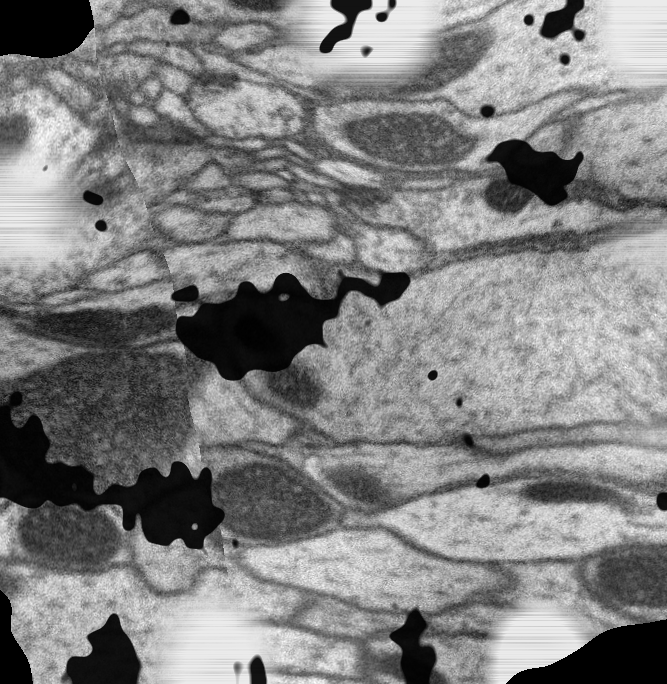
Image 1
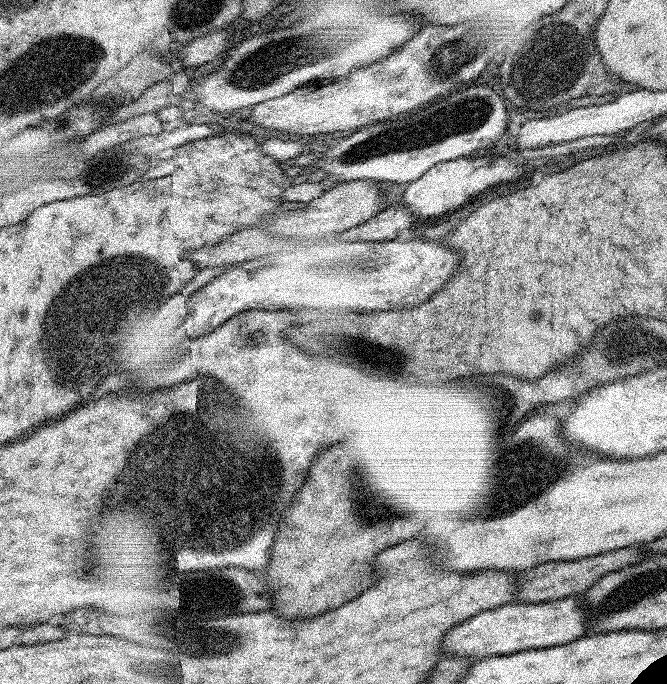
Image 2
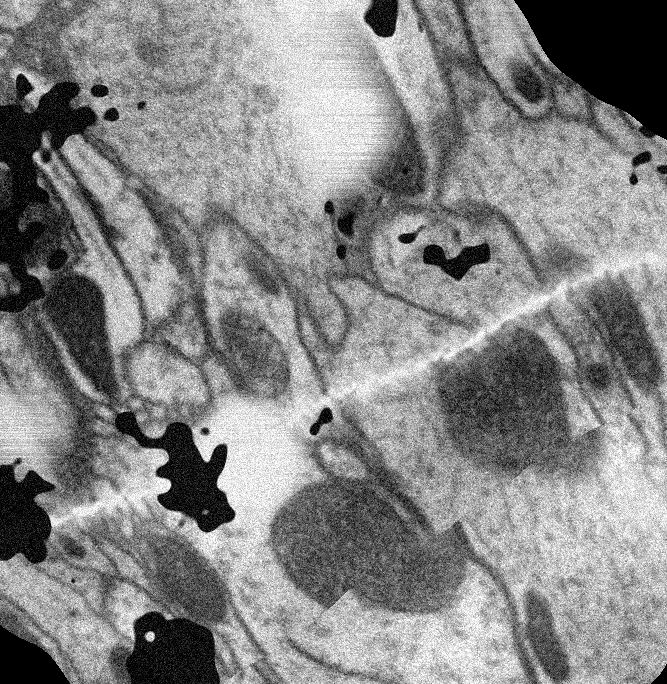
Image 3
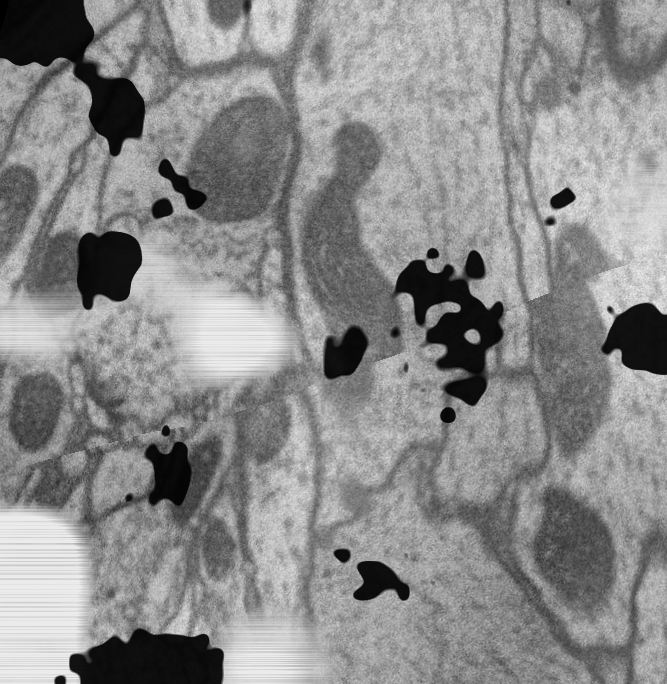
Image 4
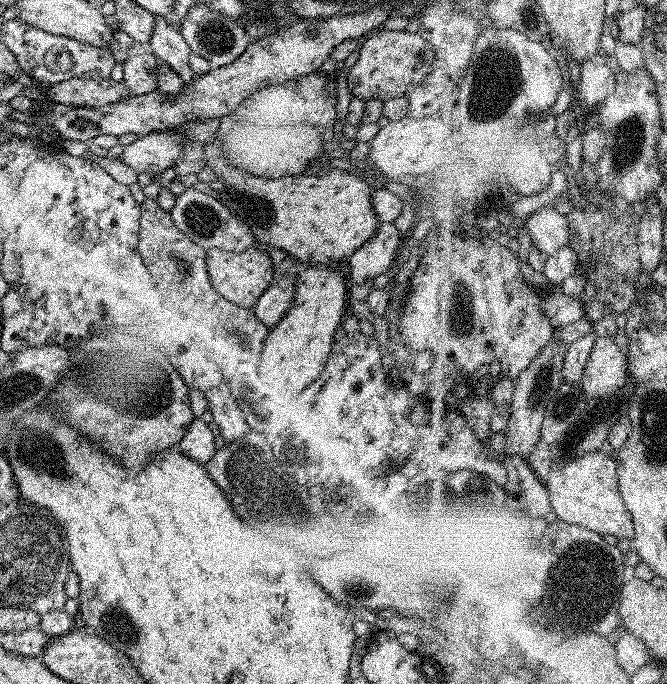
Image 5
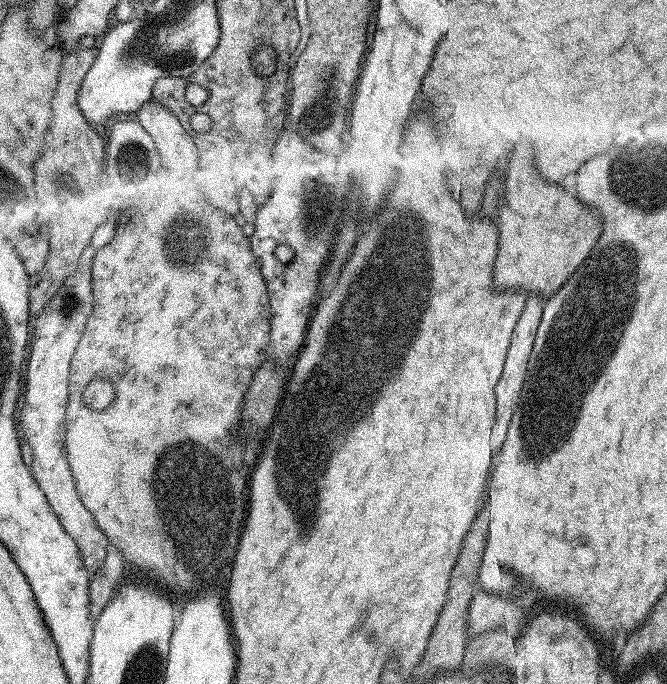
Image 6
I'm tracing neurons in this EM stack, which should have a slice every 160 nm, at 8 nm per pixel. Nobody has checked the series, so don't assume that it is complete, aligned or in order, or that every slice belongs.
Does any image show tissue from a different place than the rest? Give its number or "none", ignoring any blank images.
5

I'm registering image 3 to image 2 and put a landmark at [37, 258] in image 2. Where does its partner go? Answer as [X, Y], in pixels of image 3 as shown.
[356, 627]

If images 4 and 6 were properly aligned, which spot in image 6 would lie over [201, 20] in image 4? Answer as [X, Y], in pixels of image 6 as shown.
[126, 666]

